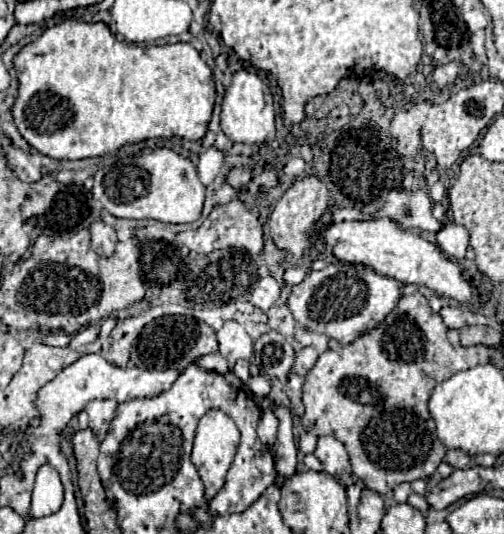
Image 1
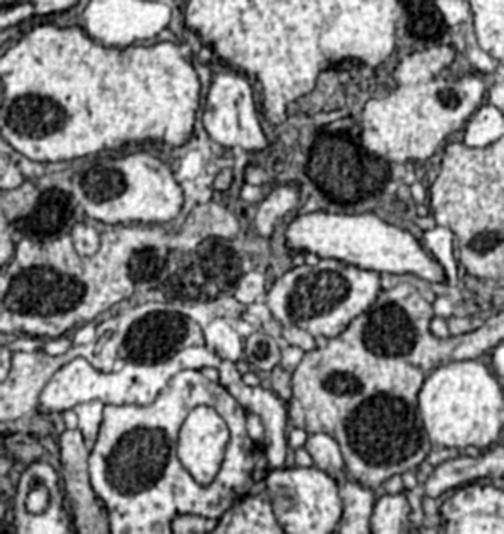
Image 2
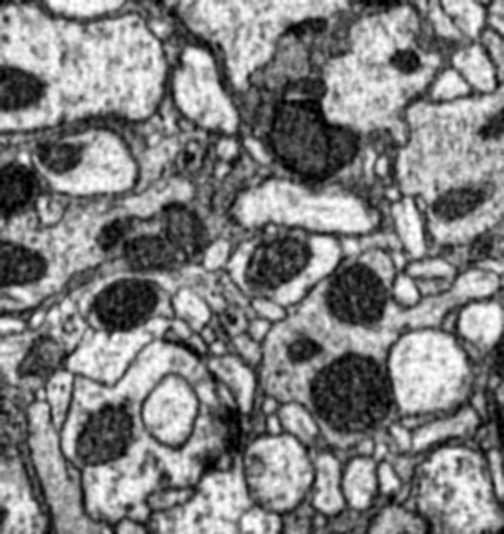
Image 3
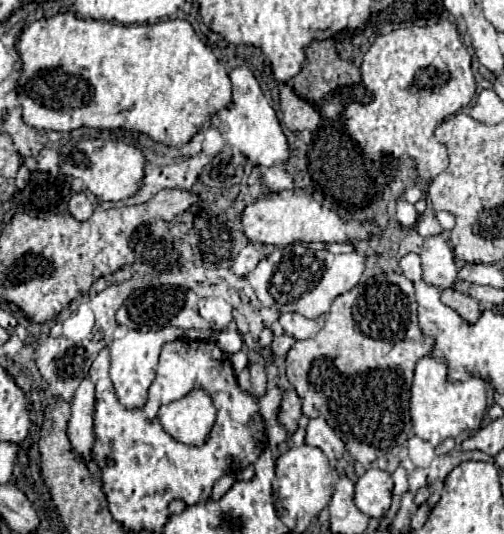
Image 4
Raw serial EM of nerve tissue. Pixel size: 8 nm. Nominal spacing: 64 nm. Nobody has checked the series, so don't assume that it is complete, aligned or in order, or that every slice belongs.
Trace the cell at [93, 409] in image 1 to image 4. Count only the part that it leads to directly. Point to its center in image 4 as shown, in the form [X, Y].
[80, 429]

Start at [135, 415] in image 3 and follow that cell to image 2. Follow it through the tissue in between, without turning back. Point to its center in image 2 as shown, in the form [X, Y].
[133, 469]

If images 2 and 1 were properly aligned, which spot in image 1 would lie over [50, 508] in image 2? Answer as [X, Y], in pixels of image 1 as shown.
[59, 505]

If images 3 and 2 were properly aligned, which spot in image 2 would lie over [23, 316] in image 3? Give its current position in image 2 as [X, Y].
[56, 343]

